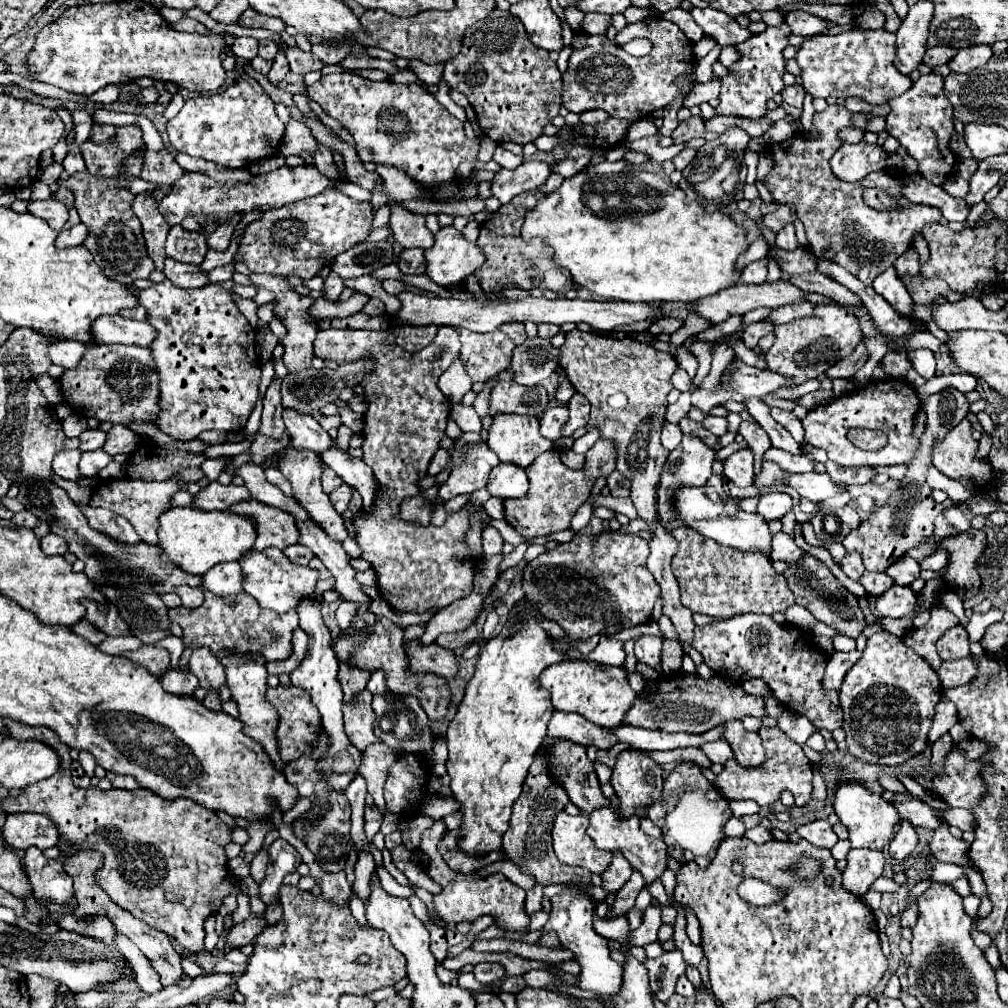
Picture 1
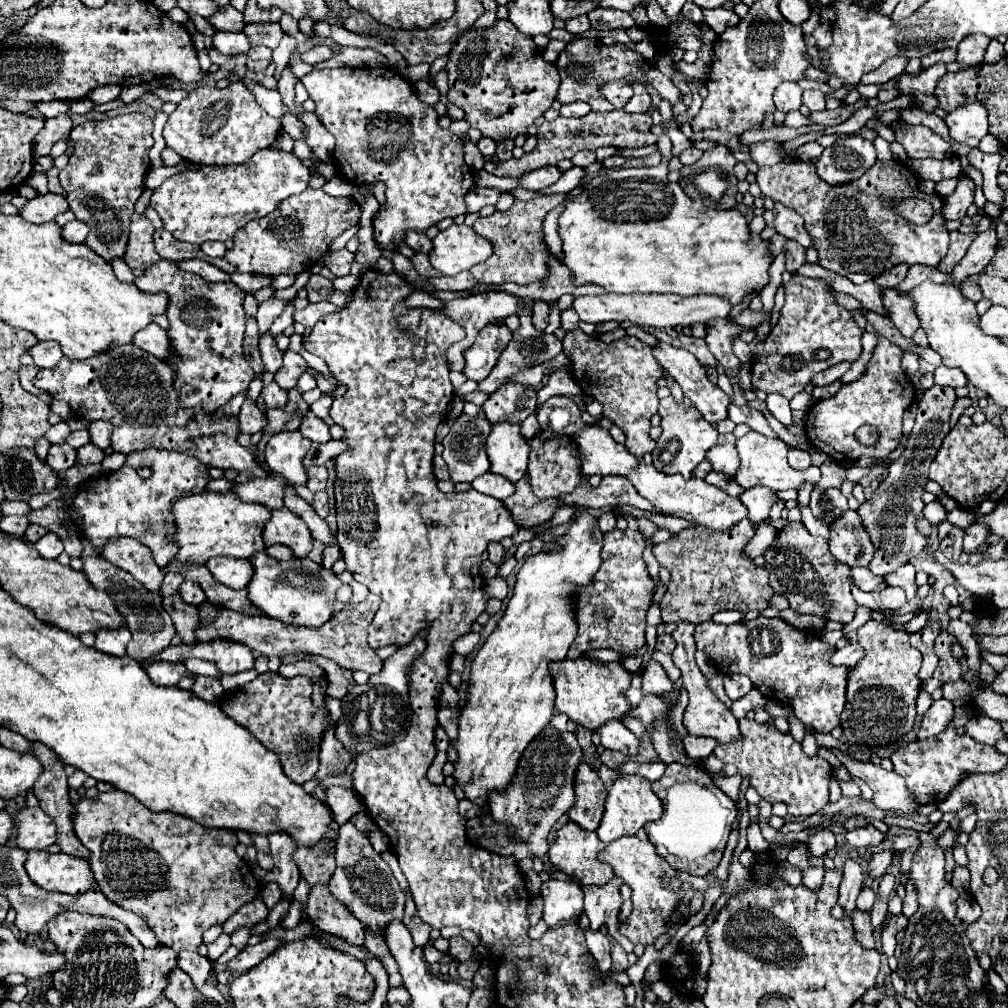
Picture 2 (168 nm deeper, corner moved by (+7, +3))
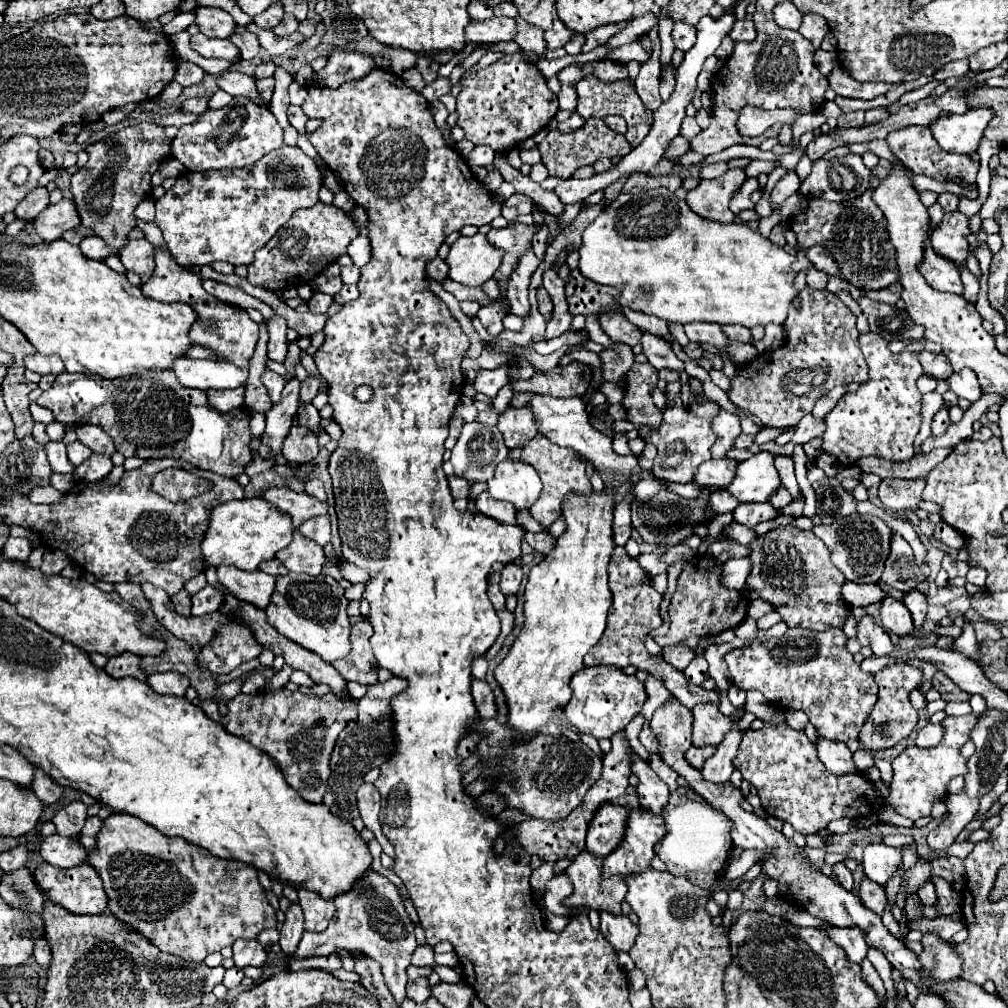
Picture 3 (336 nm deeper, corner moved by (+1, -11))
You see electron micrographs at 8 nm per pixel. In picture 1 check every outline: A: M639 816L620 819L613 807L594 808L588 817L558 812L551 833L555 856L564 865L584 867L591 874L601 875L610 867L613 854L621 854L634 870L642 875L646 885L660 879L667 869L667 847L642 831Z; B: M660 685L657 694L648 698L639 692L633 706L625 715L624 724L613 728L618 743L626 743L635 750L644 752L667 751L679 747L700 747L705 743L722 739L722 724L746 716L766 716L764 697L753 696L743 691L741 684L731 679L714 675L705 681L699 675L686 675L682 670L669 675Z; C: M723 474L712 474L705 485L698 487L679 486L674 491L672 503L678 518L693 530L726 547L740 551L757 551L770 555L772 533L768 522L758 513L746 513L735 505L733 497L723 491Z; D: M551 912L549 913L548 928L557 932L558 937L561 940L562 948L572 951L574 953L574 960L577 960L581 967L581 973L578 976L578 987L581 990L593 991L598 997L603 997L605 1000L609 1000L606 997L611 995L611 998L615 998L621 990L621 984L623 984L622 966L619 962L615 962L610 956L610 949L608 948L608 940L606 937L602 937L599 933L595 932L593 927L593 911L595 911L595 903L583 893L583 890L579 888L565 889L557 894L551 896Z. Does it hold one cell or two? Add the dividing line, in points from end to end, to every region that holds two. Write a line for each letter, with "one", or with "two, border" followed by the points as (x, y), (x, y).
A: two, border (587, 817), (589, 822), (586, 829), (588, 836), (601, 850), (607, 850), (612, 854)
B: two, border (624, 724), (667, 730), (669, 732), (683, 731), (689, 733), (700, 733), (721, 724)
C: one
D: one

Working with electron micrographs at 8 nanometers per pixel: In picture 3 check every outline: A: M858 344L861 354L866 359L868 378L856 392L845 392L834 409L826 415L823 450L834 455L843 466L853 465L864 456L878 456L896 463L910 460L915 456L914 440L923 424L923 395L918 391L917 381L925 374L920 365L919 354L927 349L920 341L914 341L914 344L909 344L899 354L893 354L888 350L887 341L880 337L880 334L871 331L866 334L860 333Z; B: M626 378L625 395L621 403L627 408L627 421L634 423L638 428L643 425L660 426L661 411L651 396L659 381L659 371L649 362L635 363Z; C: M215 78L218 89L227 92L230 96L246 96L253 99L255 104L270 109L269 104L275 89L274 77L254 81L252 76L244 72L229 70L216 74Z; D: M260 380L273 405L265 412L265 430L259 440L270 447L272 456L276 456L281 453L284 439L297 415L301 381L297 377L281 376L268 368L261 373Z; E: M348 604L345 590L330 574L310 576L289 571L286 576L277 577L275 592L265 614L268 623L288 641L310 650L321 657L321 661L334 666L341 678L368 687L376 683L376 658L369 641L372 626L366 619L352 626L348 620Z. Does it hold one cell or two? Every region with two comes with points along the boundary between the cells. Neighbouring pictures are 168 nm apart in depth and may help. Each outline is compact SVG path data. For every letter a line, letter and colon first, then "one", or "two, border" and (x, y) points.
A: one
B: one
C: two, border (255, 81), (259, 97), (268, 105)
D: two, border (289, 379), (281, 389), (279, 399), (273, 404)
E: two, border (351, 625), (348, 634), (350, 651), (346, 656), (335, 660), (331, 665)

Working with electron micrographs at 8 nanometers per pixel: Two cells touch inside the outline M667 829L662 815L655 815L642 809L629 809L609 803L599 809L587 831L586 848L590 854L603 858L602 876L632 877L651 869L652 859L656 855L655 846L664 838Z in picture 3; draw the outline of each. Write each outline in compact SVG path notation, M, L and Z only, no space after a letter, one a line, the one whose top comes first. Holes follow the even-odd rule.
M609 803L599 809L587 831L586 848L590 854L605 858L621 846L626 837L629 809Z
M631 809L626 825L626 837L622 840L621 846L603 858L602 876L610 877L632 877L633 874L640 874L651 869L652 859L656 855L655 846L660 839L664 838L667 829L662 815L655 815L642 809Z

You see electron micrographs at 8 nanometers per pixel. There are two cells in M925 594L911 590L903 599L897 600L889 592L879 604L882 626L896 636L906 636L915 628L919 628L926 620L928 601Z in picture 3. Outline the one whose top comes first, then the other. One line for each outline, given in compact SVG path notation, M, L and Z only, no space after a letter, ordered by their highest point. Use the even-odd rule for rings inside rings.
M911 590L902 599L902 602L908 608L910 615L912 615L913 626L919 628L926 620L928 609L928 601L925 594L921 594L918 590Z
M889 592L879 604L880 619L882 626L896 636L906 636L914 630L912 615L910 615L908 608L901 600L897 600L890 596Z

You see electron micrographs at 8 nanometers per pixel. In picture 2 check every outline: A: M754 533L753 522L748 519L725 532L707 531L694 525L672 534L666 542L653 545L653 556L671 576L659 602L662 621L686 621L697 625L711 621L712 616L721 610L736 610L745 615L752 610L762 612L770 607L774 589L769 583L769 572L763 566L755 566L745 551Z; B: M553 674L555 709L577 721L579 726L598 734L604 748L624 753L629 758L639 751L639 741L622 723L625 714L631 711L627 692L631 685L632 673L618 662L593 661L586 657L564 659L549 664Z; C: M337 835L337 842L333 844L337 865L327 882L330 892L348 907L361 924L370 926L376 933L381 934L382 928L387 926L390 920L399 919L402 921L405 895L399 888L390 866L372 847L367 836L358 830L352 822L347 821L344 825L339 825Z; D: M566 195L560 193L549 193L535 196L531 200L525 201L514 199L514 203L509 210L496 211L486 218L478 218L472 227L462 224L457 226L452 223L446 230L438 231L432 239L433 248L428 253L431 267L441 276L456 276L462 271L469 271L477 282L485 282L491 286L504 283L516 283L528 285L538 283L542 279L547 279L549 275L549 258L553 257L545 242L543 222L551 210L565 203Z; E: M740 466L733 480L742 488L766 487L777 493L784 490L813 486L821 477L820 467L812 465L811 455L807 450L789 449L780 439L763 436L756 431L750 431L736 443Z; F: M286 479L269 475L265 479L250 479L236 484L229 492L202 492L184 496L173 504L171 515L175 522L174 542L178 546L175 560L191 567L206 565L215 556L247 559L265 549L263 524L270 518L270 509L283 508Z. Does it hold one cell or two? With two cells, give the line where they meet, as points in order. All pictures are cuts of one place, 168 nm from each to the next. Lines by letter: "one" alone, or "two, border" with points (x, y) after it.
A: one
B: two, border (620, 719), (610, 719), (592, 730)
C: one
D: two, border (471, 228), (492, 244), (492, 251), (484, 261), (477, 263), (469, 271)
E: two, border (789, 449), (786, 452), (786, 460), (792, 467), (805, 469), (811, 465)
F: two, border (230, 491), (243, 502), (259, 503), (269, 509)

